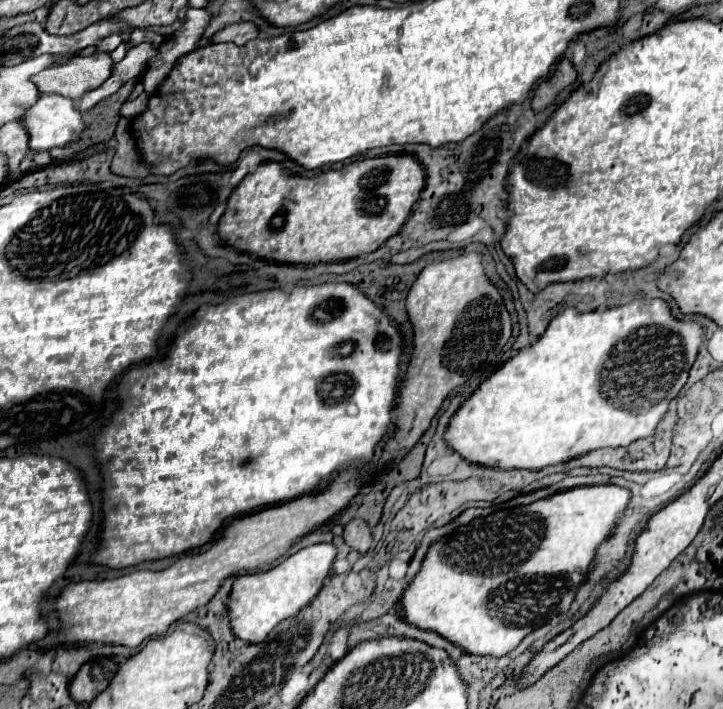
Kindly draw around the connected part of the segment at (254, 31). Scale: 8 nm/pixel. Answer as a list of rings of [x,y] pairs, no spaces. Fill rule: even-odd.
[[[238,22],[238,24],[222,28],[212,38],[212,42],[234,42],[234,44],[242,46],[242,44],[246,44],[258,36],[260,36],[260,28],[254,22]]]

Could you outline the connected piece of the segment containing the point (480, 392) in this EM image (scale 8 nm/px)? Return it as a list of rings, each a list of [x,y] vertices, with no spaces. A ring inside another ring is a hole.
[[[640,298],[624,306],[590,312],[566,308],[532,348],[520,350],[480,384],[452,416],[444,440],[462,458],[502,470],[542,470],[598,448],[628,446],[656,432],[670,402],[686,384],[704,340],[706,328],[702,324],[674,318],[668,302],[660,298]]]

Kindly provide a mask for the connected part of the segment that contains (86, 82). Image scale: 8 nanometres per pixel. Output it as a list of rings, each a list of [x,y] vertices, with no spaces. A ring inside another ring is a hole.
[[[108,52],[90,56],[72,56],[68,62],[38,72],[32,80],[42,94],[58,94],[64,98],[80,98],[86,92],[100,88],[112,74],[114,60]]]

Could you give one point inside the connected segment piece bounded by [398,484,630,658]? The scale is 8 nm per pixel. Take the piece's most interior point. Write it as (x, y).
(486, 586)

